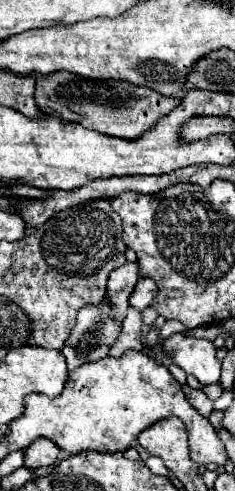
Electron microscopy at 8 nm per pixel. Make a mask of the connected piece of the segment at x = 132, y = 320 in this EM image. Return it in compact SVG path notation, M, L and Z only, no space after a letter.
M134 307L128 309L128 315L124 319L124 329L120 331L120 337L116 339L116 345L112 345L110 357L122 357L126 351L144 351L142 345L142 317L140 311Z

